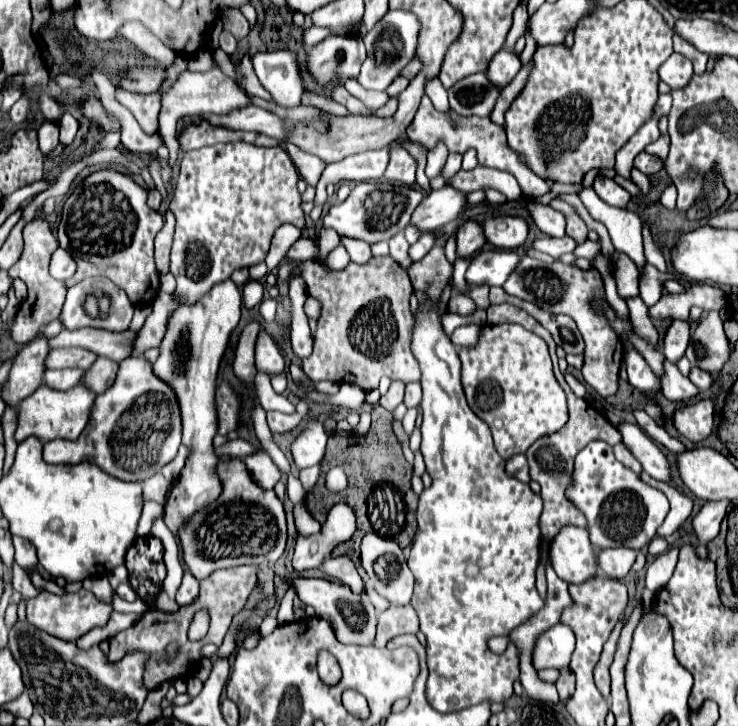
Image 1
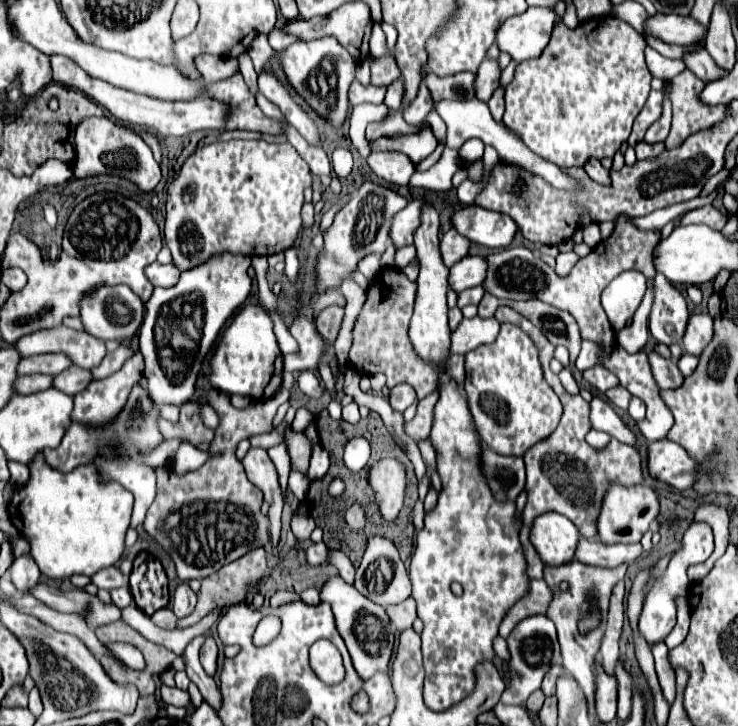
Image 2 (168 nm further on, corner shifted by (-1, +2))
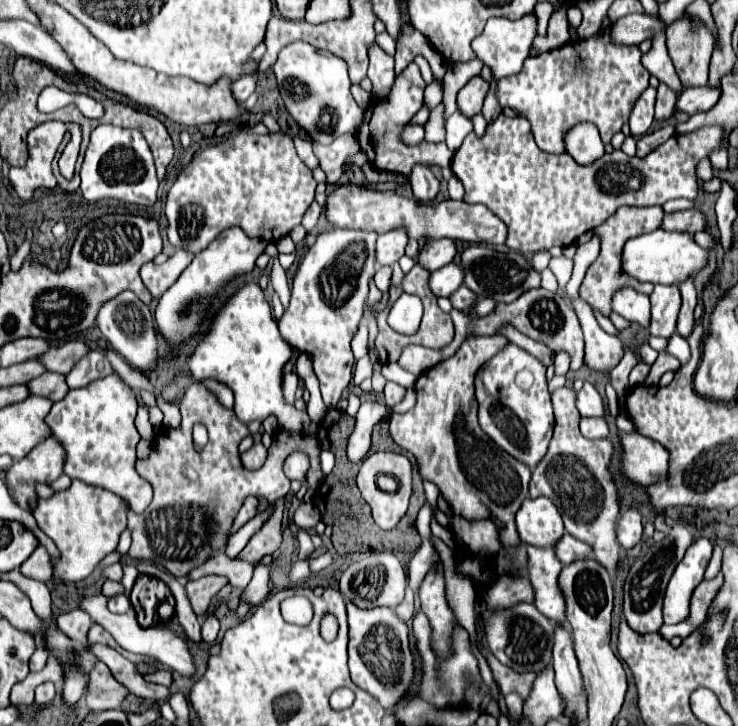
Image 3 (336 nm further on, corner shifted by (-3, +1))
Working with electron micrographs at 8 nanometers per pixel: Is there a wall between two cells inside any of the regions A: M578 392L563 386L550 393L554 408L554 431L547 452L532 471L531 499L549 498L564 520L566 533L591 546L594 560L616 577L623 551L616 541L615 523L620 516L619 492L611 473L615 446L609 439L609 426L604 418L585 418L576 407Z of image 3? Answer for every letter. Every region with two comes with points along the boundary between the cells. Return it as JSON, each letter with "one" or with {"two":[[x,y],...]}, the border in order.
{"A":{"two":[[581,416],[579,430],[586,438],[589,440],[596,440],[598,438],[608,439]]}}

